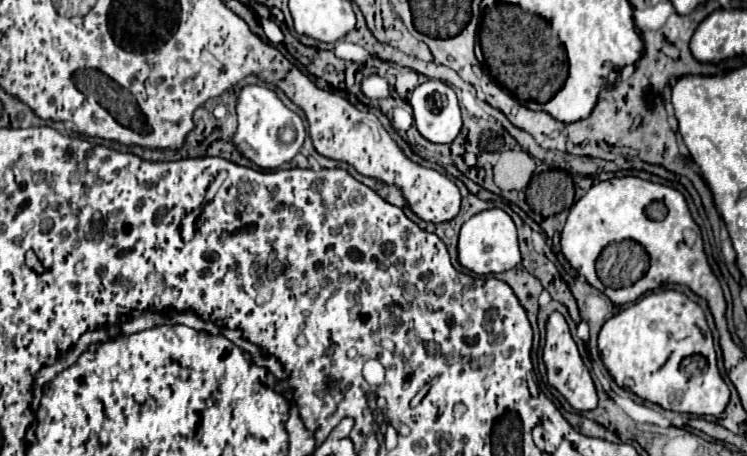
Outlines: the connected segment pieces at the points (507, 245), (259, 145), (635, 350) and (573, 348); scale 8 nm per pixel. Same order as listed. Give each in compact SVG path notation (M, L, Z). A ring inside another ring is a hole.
M493 208L471 216L459 232L459 262L475 274L499 274L515 268L521 262L517 230L507 212Z
M247 84L243 88L245 90L239 92L237 106L235 106L237 118L239 118L239 128L235 132L233 144L245 158L255 162L259 168L275 170L281 164L293 160L295 154L301 150L303 140L305 140L303 120L295 112L291 112L279 100L279 96L273 90L269 90L267 86ZM291 124L293 124L293 128L291 128Z
M677 290L651 292L609 318L599 332L599 352L603 364L621 388L665 410L719 416L725 404L729 404L731 392L717 370L713 334L705 314L699 304ZM695 354L707 360L703 364L703 376L687 376L681 366L685 358Z
M553 312L547 320L547 334L545 334L545 348L543 348L543 362L547 366L547 380L553 388L557 388L565 400L577 410L577 412L587 412L597 408L597 390L593 384L593 378L589 374L589 368L585 366L575 340L571 338L569 324L565 322L565 316L559 312Z

